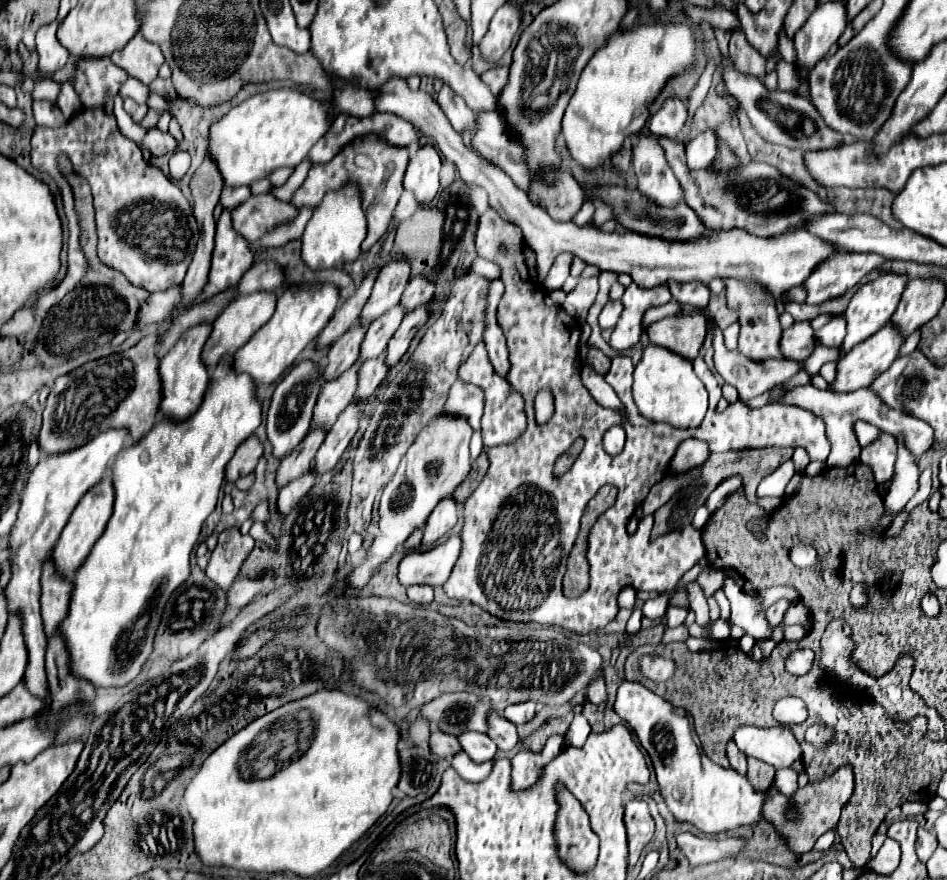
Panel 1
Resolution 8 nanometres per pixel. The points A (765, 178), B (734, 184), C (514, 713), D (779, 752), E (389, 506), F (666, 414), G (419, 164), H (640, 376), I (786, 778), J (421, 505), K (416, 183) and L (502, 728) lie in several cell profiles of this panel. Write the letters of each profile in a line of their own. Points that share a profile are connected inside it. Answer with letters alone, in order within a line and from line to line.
A B
C
D
E J
F H
G K
I
L

